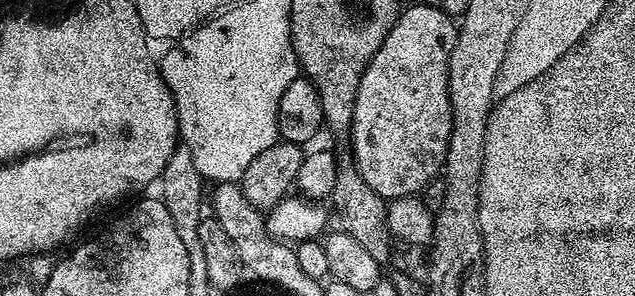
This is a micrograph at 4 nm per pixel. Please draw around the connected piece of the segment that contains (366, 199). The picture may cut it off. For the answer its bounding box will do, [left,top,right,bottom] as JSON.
[330,151,394,265]

